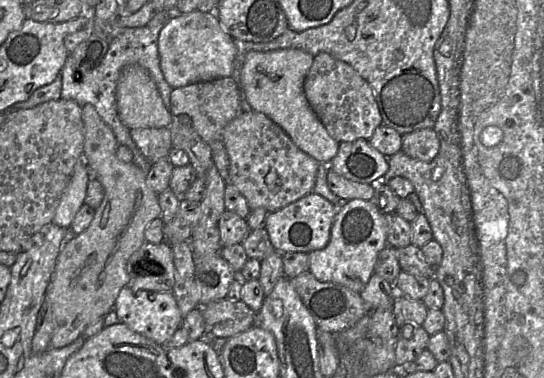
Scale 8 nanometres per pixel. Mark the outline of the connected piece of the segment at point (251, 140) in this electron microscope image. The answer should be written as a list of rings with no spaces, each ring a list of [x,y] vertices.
[[[244,110],[228,123],[222,142],[230,159],[227,184],[234,185],[254,210],[277,211],[313,191],[320,162],[302,151],[273,120],[255,110]]]

